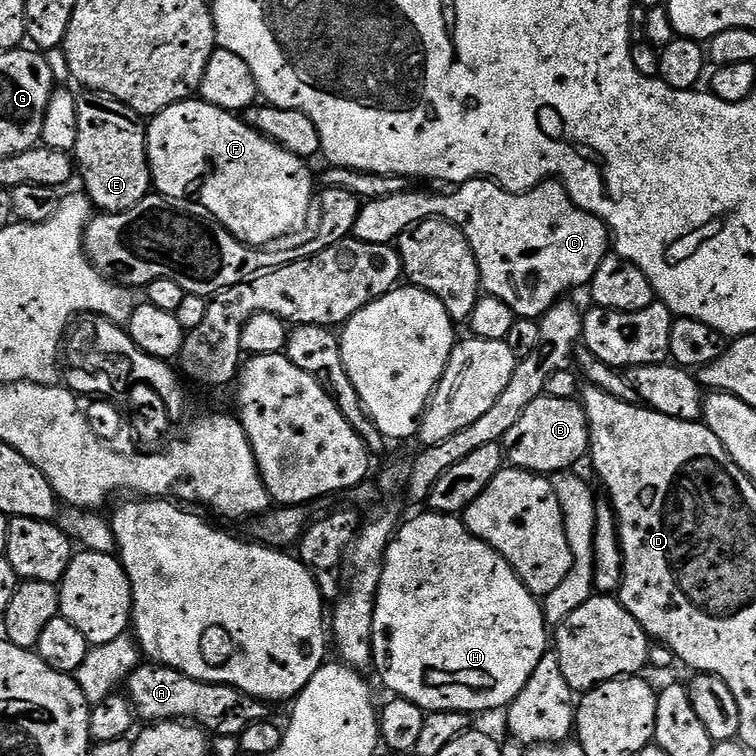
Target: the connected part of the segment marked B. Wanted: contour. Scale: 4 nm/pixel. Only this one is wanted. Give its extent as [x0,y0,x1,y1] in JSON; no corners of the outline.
[502,395,590,474]

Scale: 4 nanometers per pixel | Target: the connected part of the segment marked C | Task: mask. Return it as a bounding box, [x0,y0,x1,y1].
[352,178,610,321]

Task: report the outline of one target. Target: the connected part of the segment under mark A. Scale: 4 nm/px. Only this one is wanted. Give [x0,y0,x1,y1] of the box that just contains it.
[126,662,269,737]

